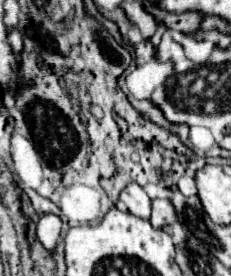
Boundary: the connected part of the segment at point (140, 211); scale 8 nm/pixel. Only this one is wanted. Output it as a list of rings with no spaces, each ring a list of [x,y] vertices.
[[[128,184],[122,190],[120,200],[124,202],[124,206],[128,208],[130,214],[134,214],[138,218],[144,218],[144,220],[150,218],[150,198],[138,184]]]

